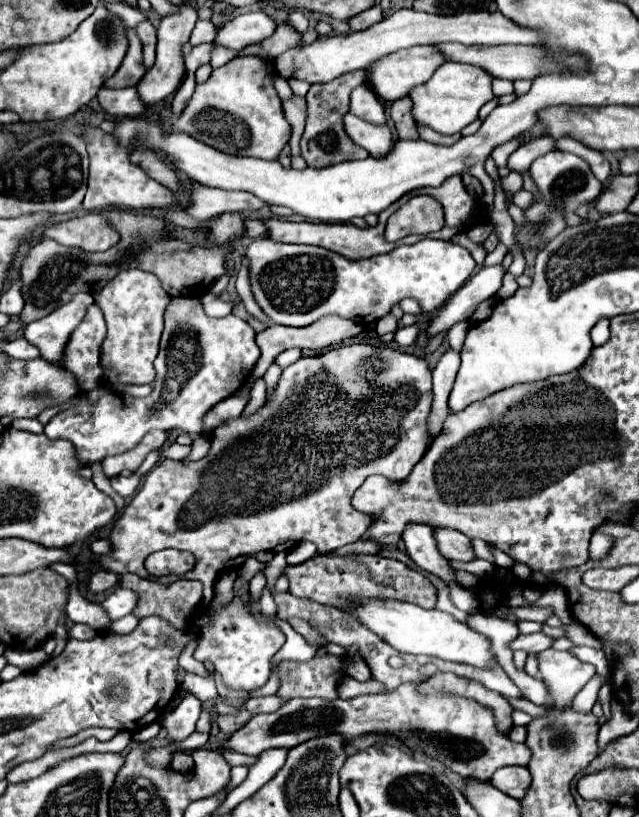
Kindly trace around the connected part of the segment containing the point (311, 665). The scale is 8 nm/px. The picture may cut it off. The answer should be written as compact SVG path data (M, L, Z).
M326 655L322 659L314 657L306 663L282 663L278 675L278 695L286 701L294 697L336 699L336 687L346 671L342 657Z

